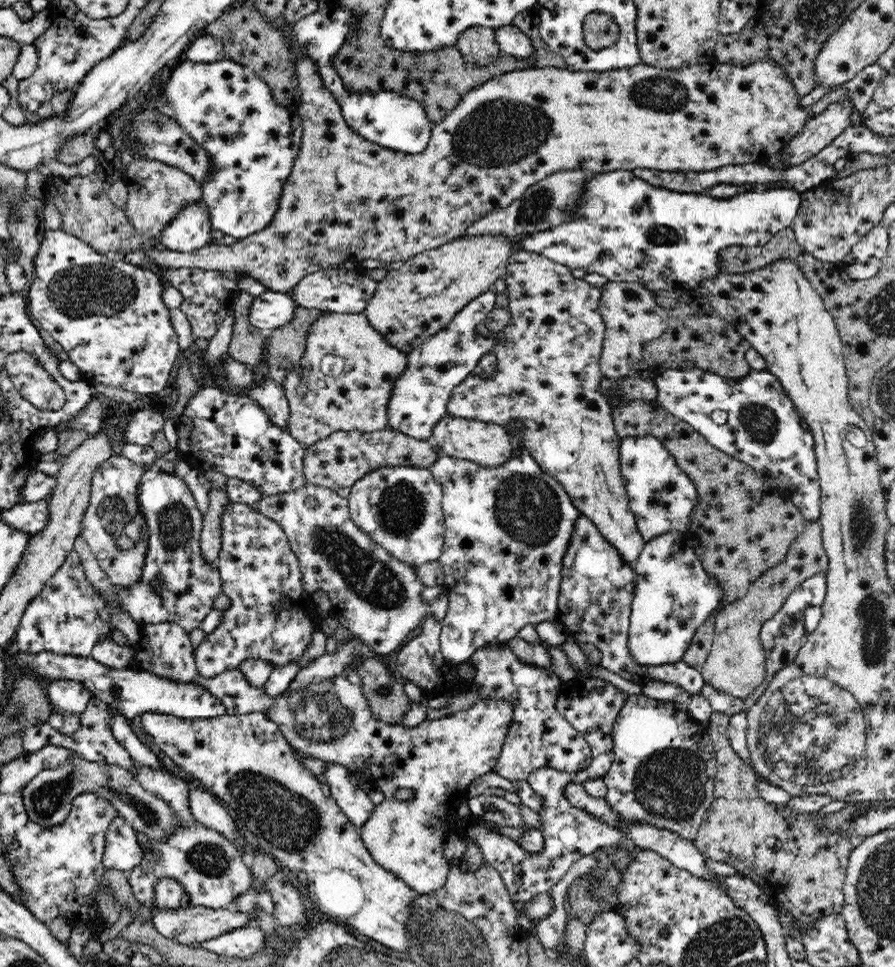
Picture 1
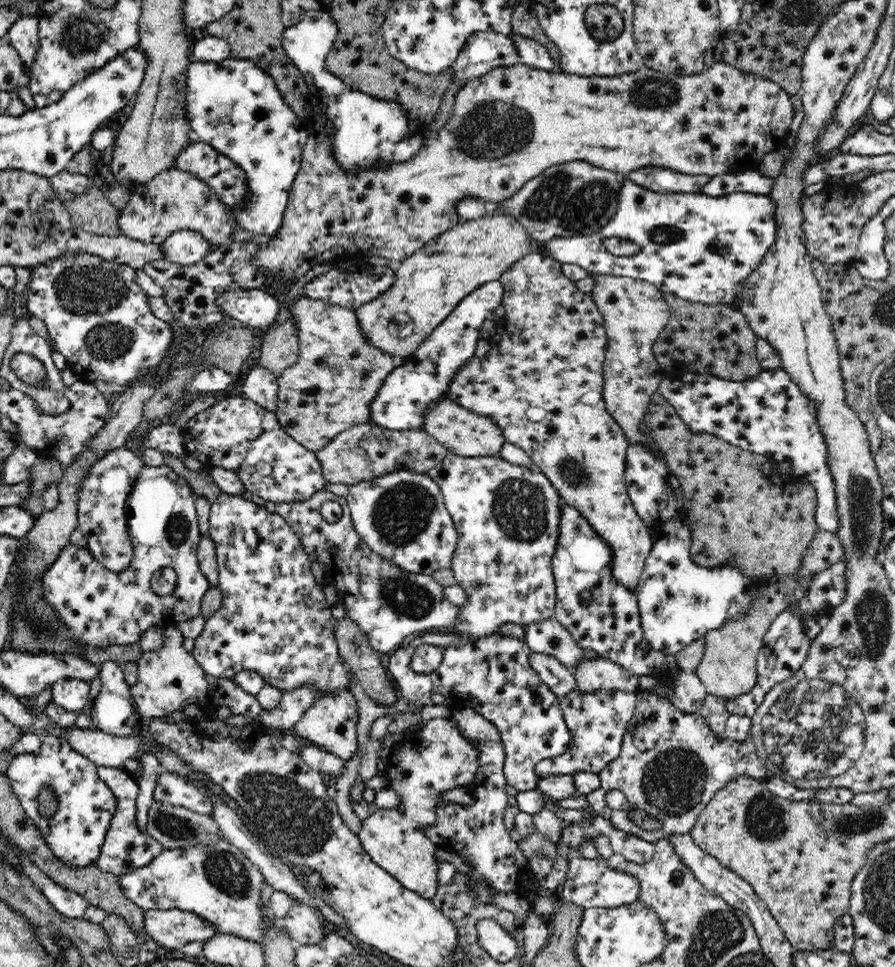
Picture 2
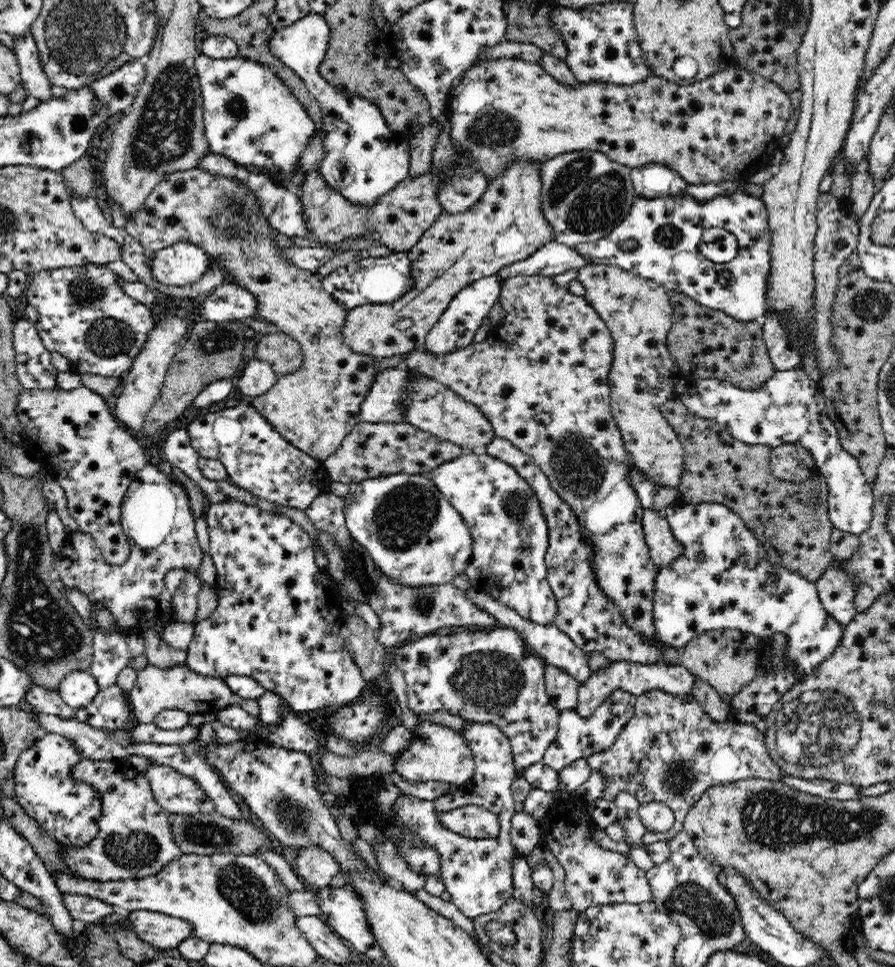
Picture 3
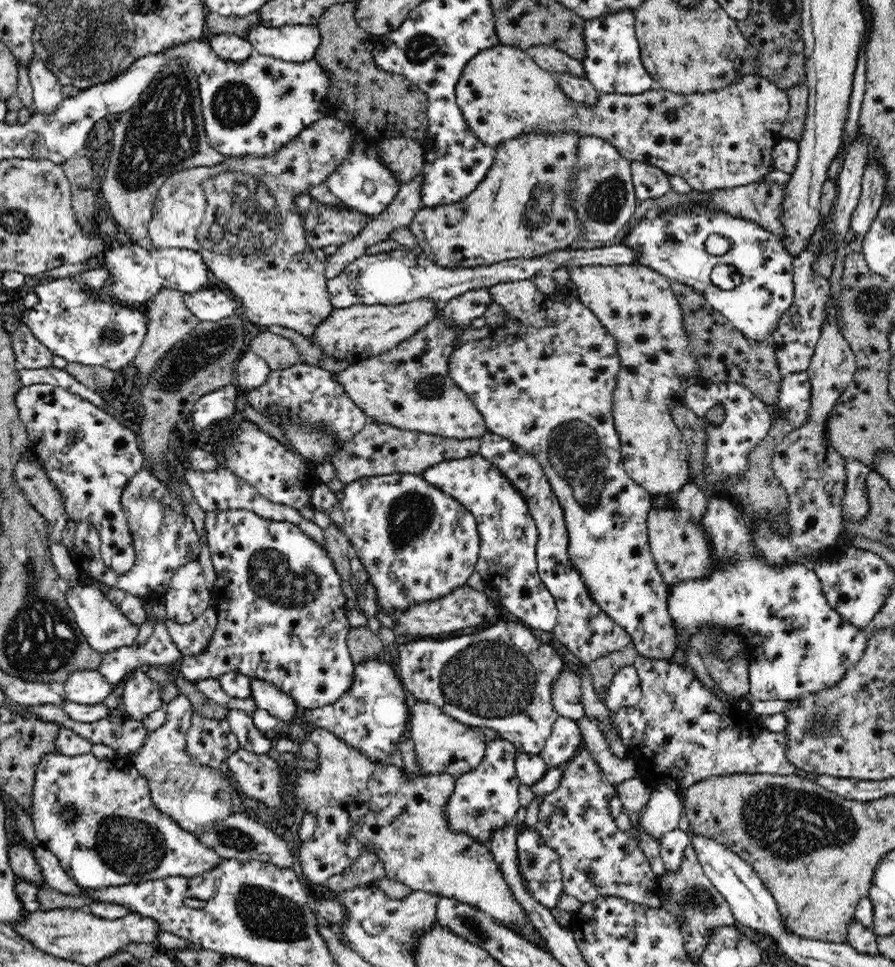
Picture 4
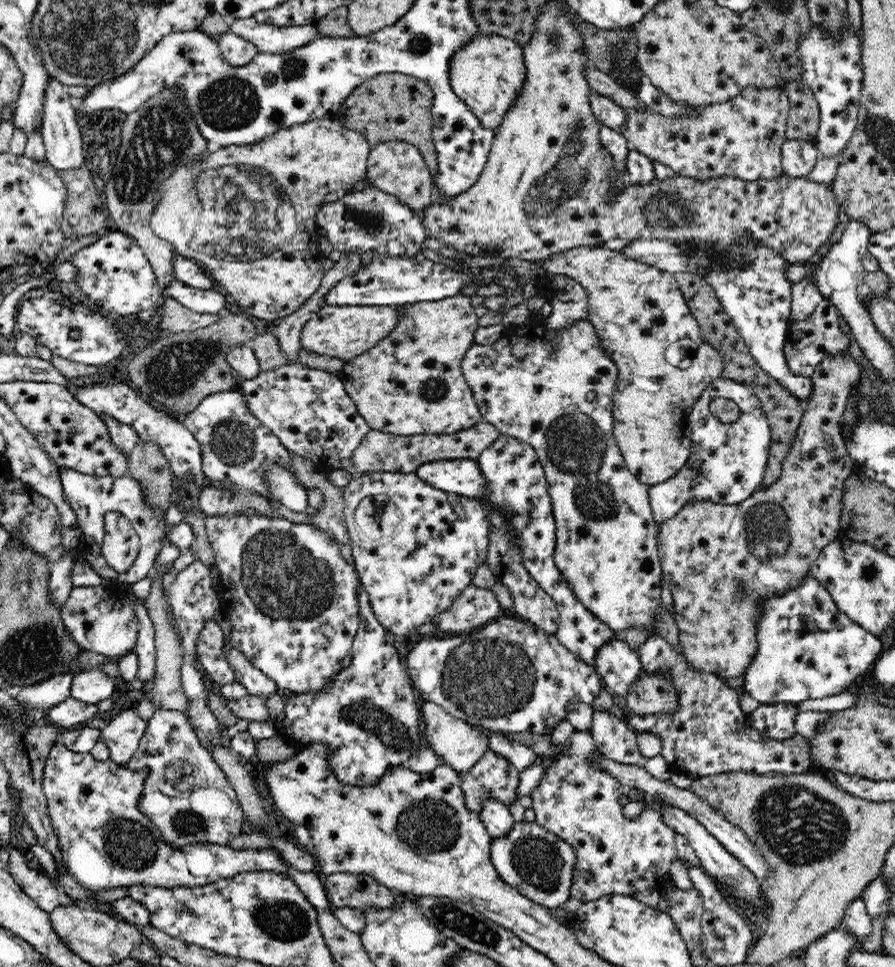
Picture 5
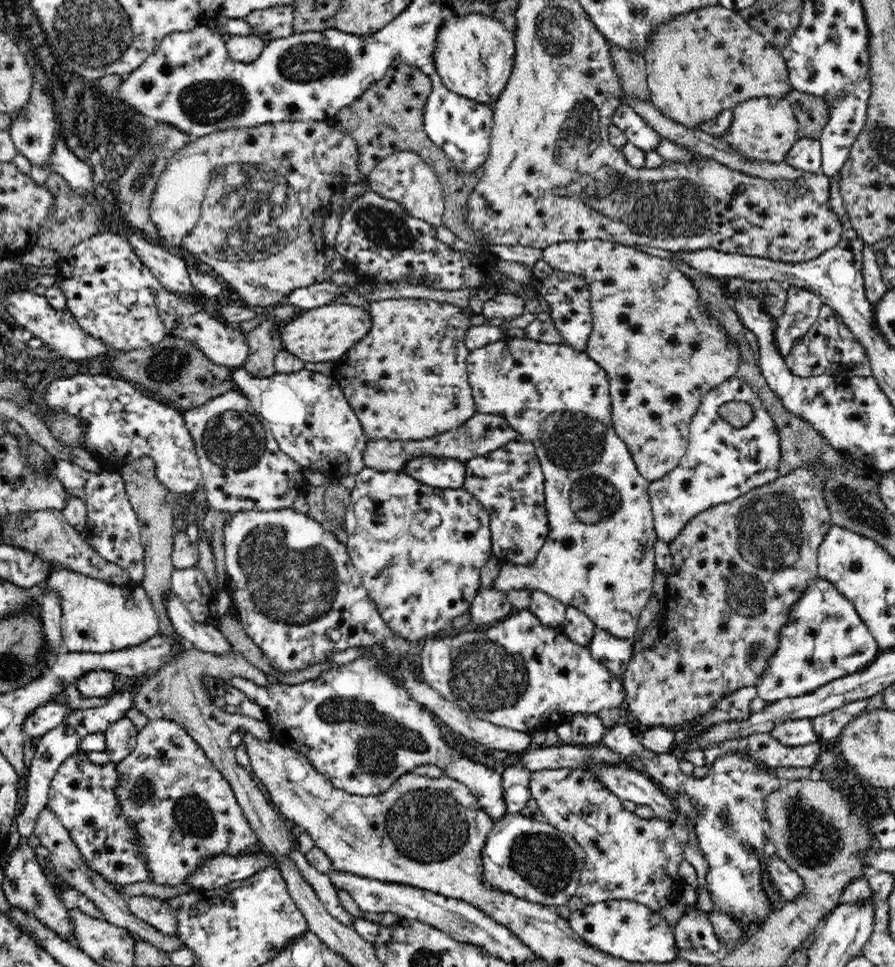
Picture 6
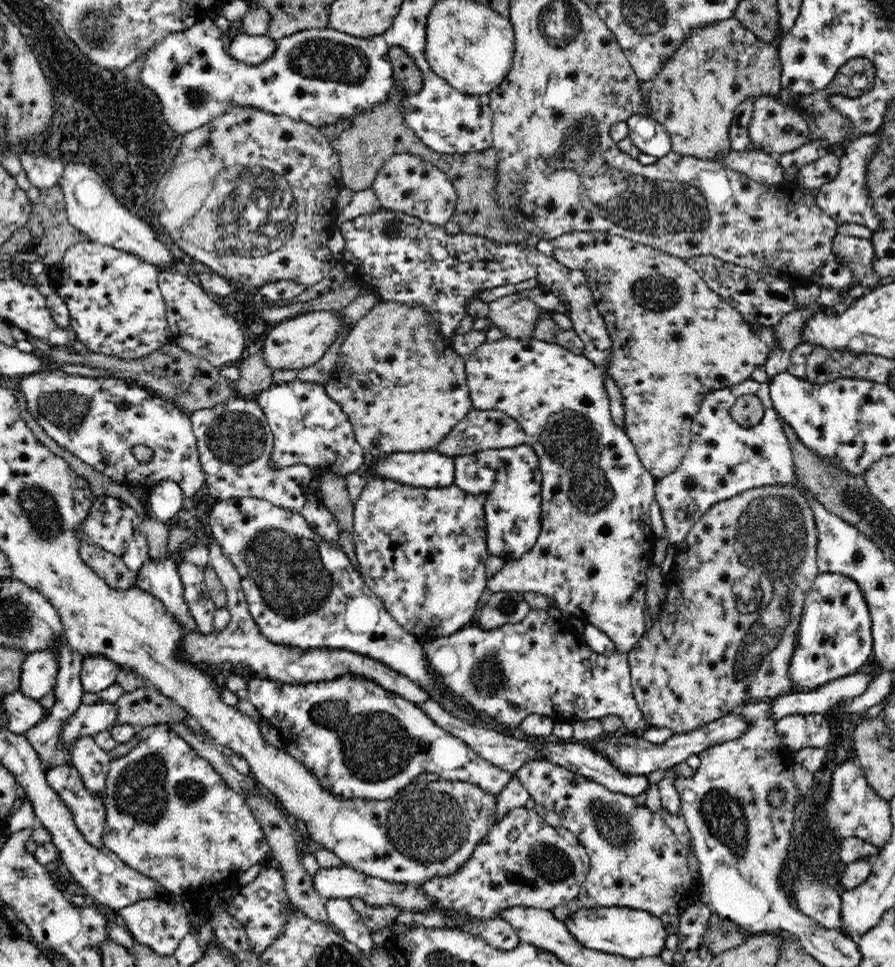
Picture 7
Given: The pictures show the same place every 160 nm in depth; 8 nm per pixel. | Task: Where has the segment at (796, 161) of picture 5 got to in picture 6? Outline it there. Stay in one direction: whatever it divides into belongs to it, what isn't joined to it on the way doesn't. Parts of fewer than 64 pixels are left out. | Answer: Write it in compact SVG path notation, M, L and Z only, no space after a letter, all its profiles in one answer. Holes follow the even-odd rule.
M799 138L790 152L787 152L784 161L796 170L804 170L809 174L821 173L821 143L819 139L815 138Z

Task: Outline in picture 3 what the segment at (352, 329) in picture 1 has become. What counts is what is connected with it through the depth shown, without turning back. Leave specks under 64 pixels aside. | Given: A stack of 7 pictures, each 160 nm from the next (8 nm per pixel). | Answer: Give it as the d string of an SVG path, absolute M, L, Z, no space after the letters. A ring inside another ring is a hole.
M194 168L190 170L176 171L166 176L165 180L162 180L149 195L146 203L142 210L135 213L132 217L128 218L126 222L125 230L133 237L135 242L138 242L144 249L148 251L158 251L168 246L173 246L178 242L188 241L194 243L194 245L202 248L206 253L209 254L210 258L213 258L214 262L225 269L231 282L236 285L245 288L250 294L253 294L258 301L258 308L256 308L256 316L254 319L265 320L266 322L272 322L275 324L279 332L290 335L294 340L300 343L302 349L302 366L298 370L292 373L278 376L276 384L264 394L251 398L248 402L294 447L302 450L302 453L310 455L312 458L319 460L326 460L328 456L335 454L337 449L341 446L341 442L344 437L358 424L361 422L360 419L360 407L362 401L366 398L369 392L369 388L375 381L375 376L378 375L376 371L376 357L366 356L364 354L358 354L354 352L347 344L344 344L341 330L346 321L347 312L342 309L331 297L331 294L324 290L322 287L322 281L320 280L320 274L318 271L304 270L296 267L290 259L286 259L282 255L280 246L276 245L271 235L270 226L266 221L265 216L261 214L261 203L257 200L257 196L252 197L253 192L245 184L241 184L238 180L232 178L225 178L224 176L215 176L202 168Z

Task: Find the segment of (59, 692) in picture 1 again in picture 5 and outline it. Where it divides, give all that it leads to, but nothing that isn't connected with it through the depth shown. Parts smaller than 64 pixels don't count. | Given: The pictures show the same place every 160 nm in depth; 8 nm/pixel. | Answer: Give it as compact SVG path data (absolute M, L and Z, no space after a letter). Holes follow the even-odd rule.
M90 669L79 673L72 682L71 698L88 704L111 699L112 694L119 689L121 684L112 680L100 669Z

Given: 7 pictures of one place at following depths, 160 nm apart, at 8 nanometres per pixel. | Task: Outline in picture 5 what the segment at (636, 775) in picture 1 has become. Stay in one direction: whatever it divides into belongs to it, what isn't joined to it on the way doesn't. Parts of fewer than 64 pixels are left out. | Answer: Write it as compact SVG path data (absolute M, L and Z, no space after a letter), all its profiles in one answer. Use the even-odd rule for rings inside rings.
M652 635L637 652L644 672L652 674L670 674L673 677L673 686L679 693L679 712L666 715L633 715L628 716L626 723L636 734L654 733L662 741L662 752L660 755L666 759L668 769L672 772L688 771L697 778L712 776L722 772L750 772L753 774L800 774L812 770L810 760L810 743L798 733L786 740L770 740L760 733L752 725L749 714L741 710L740 697L744 690L729 688L724 680L711 673L698 673L692 669L686 661L686 657L679 650L673 648L665 638L660 635Z

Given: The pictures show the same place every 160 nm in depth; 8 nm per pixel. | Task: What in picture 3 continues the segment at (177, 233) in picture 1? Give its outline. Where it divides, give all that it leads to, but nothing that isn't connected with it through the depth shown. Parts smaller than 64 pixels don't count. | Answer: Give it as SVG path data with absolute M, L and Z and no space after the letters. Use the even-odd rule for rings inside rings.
M188 241L178 242L162 250L154 251L154 256L149 260L149 267L153 279L164 286L186 286L196 284L208 267L212 265L209 254L202 248Z

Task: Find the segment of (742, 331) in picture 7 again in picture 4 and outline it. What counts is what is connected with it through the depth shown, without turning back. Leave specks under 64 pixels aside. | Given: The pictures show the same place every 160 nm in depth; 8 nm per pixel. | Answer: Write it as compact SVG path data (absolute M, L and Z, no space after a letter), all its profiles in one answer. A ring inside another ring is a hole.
M640 263L628 264L628 265L616 265L616 266L604 266L604 265L586 265L586 266L575 266L570 270L572 282L577 286L575 293L576 298L582 304L584 304L592 313L594 313L598 320L604 325L604 328L615 338L617 342L617 353L620 357L620 370L618 376L616 376L616 390L613 392L613 419L615 422L616 430L620 437L621 455L622 462L625 471L630 475L630 478L638 485L644 487L650 494L654 495L674 495L682 488L686 483L689 482L689 456L690 451L688 450L688 444L685 442L683 434L680 429L676 426L674 419L672 418L672 410L674 406L682 405L684 400L684 392L688 386L696 384L698 382L698 376L700 376L700 365L696 363L696 357L690 353L688 349L688 335L686 335L686 329L684 329L684 321L682 321L682 310L679 306L678 300L675 298L672 292L670 281L668 277L646 267Z

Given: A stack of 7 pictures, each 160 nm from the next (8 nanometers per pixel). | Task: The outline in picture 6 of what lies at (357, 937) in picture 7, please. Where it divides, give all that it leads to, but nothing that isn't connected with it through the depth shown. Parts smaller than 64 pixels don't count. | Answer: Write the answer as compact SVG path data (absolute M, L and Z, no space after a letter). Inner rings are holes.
M293 849L290 852L290 859L296 863L296 867L300 869L300 873L302 873L304 879L314 887L314 891L316 891L318 899L322 901L324 908L342 924L353 928L353 916L340 903L338 893L336 892L337 888L332 884L329 873L324 874L322 871L312 867L308 863L308 859L298 849Z

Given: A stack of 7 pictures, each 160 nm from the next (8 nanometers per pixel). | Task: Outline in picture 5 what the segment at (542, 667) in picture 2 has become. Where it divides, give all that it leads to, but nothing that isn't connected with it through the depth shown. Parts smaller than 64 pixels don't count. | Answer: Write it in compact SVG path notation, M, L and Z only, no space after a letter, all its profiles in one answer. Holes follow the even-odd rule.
M577 700L570 702L568 706L565 719L570 722L575 732L570 735L566 751L561 753L551 766L543 770L540 786L529 795L533 801L535 821L552 834L558 835L562 841L570 843L576 851L571 896L585 903L598 900L608 894L620 894L656 908L662 900L664 891L671 884L670 866L676 858L679 858L675 840L676 832L661 819L661 806L668 805L668 802L660 797L654 797L650 804L645 805L645 810L639 817L627 818L622 813L623 806L620 805L620 797L625 793L625 787L607 772L591 765L595 750L598 749L591 735L595 714L593 706ZM584 871L590 872L591 880L582 877Z

